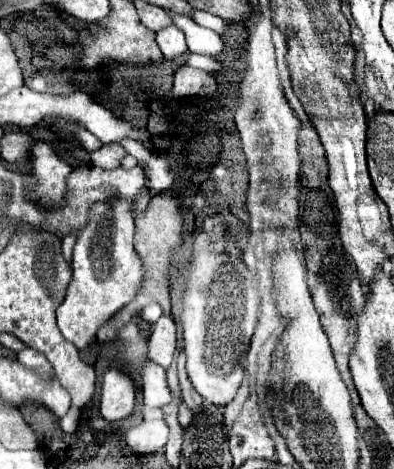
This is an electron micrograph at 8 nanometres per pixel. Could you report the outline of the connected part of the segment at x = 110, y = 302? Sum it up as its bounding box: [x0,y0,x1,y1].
[58,197,144,349]

